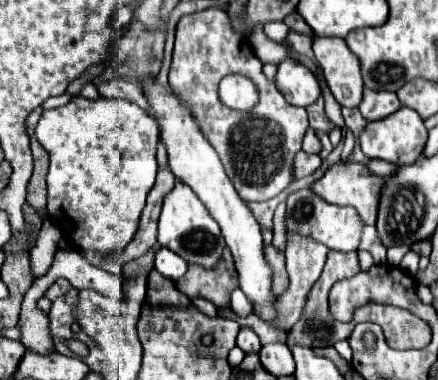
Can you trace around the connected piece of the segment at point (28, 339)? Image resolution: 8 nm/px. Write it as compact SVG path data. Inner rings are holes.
M47 275L35 279L31 289L23 297L19 315L19 341L25 345L27 351L37 351L41 355L55 351L55 343L49 333L49 315L37 309L37 301L43 297L45 289L51 287L51 283L53 281Z

